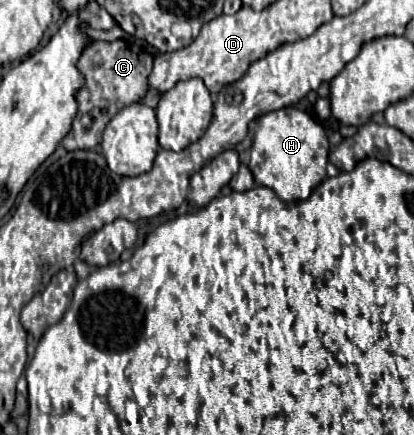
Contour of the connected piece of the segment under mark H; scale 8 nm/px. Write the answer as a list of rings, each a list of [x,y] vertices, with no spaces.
[[[289,106],[257,120],[249,170],[255,184],[271,188],[281,200],[305,200],[315,186],[325,180],[325,166],[329,154],[329,140],[321,124],[317,124],[309,114]]]

